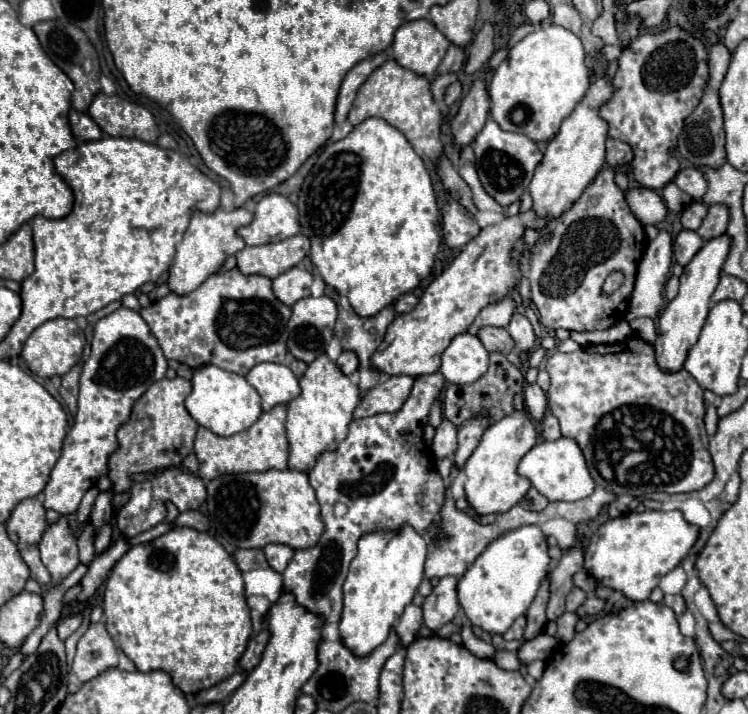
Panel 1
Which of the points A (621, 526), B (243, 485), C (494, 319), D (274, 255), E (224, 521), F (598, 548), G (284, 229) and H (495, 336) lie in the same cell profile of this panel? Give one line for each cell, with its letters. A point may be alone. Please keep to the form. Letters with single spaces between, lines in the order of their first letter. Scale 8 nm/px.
A F
B E
C
D
G
H

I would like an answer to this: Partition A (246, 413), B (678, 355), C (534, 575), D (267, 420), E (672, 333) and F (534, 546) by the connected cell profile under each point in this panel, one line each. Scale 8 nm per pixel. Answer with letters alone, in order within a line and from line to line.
A
B E
C F
D

